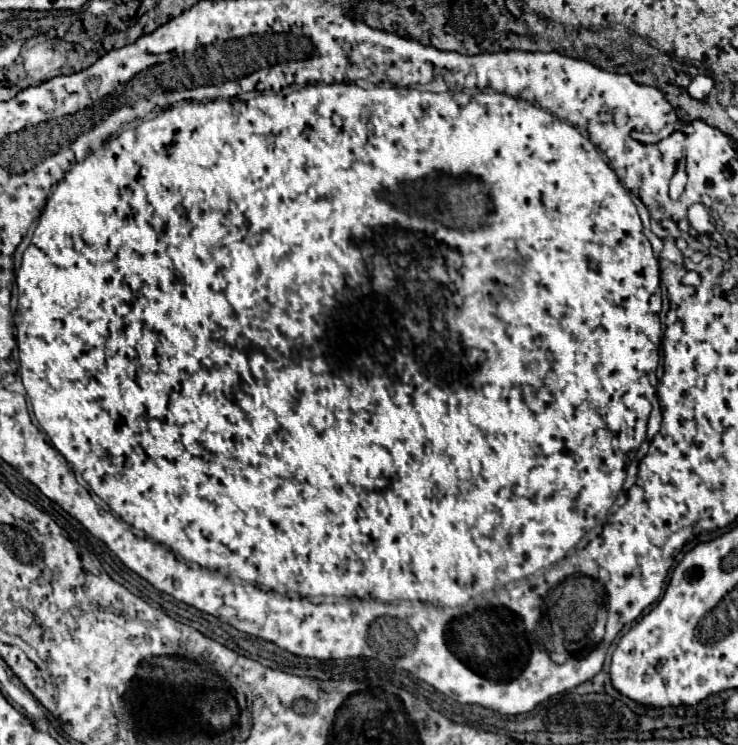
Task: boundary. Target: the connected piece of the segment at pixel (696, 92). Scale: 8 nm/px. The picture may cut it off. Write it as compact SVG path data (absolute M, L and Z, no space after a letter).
M698 75L698 77L692 79L692 83L690 83L690 87L688 87L688 93L690 93L694 99L704 99L704 97L712 91L712 87L714 87L712 77L708 77L708 75Z

